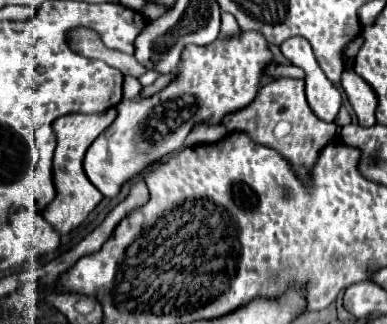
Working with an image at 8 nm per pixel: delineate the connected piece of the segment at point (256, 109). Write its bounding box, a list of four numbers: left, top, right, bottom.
[223,78,337,184]

